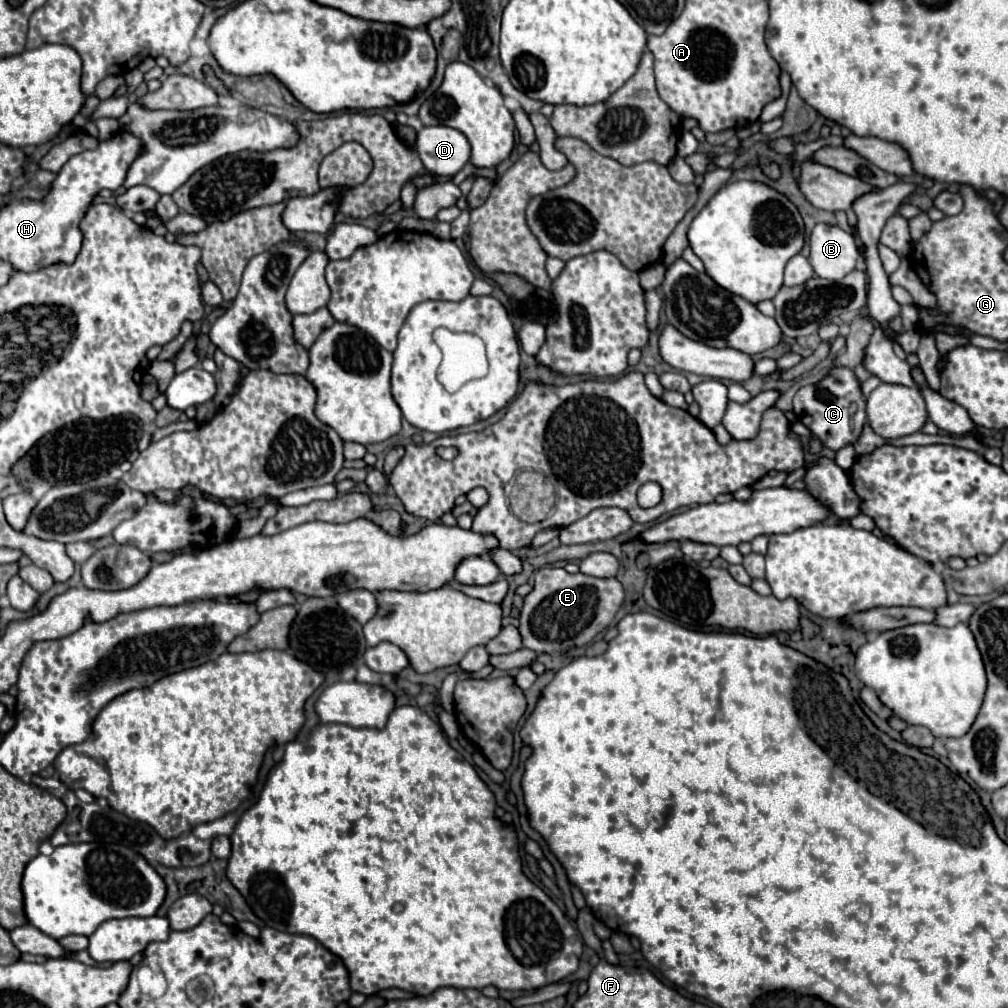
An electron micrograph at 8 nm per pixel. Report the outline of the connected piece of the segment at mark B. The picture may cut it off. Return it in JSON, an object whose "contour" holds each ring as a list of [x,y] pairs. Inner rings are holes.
{"contour":[[[830,224],[814,226],[814,230],[810,234],[810,258],[808,260],[810,260],[816,276],[828,278],[828,280],[840,280],[856,268],[858,256],[860,256],[860,252],[858,252],[856,240],[850,232],[844,232],[840,226],[830,226]]]}

